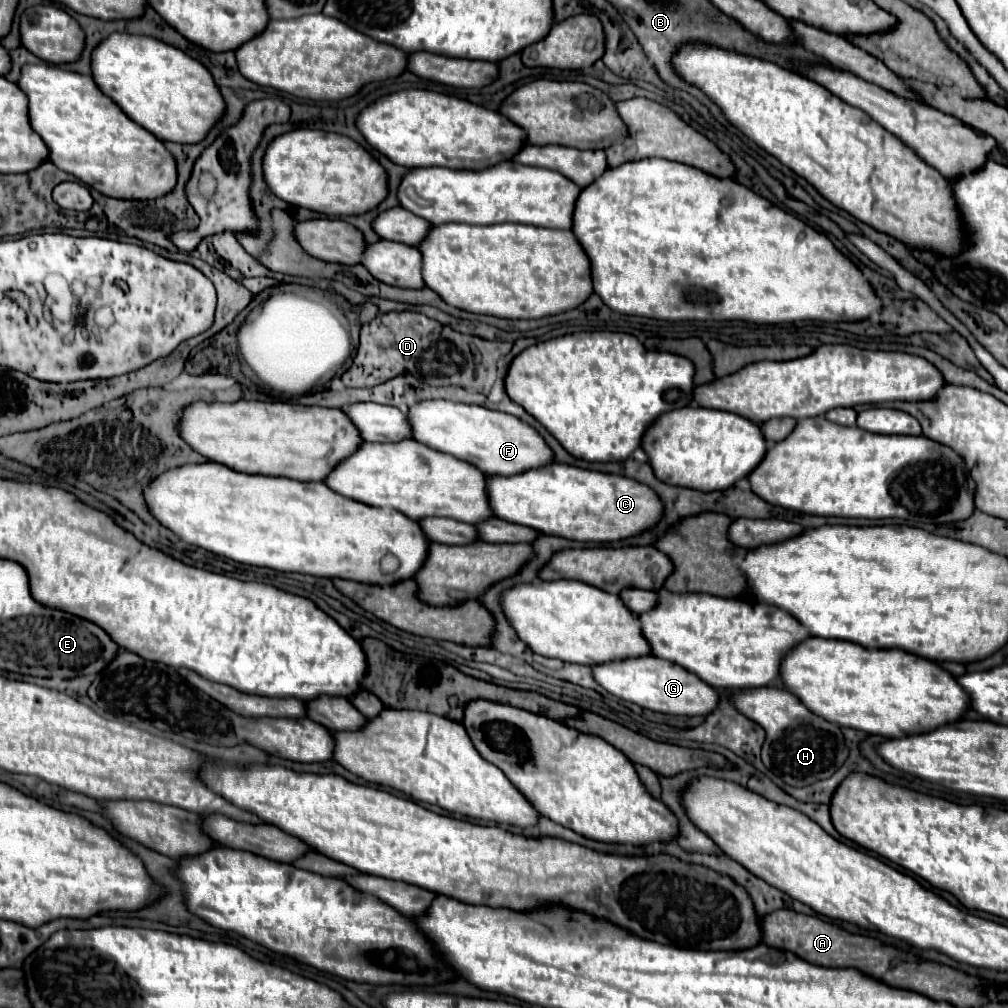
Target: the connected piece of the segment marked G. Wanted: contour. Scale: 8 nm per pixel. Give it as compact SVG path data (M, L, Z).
M654 655L642 657L642 659L610 661L604 665L596 665L592 669L594 669L596 681L608 693L624 701L632 701L644 709L670 713L670 715L686 715L686 717L704 715L706 717L710 711L714 711L714 707L718 707L718 701L720 701L716 689L708 687L708 683L702 683L698 675L690 675L690 671L686 671L684 667L678 667L676 663L670 663L670 661L662 661Z

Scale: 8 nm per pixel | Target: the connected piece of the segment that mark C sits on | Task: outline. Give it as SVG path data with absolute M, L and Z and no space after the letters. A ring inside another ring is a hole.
M552 463L514 477L488 477L486 489L496 517L532 527L544 535L582 543L610 543L640 535L658 525L664 515L662 499L648 485L564 463Z

